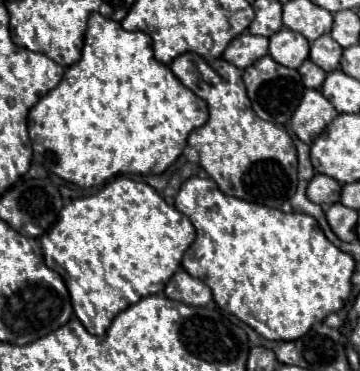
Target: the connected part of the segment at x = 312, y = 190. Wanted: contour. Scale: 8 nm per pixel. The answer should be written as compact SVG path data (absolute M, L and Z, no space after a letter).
M315 174L307 186L307 198L315 204L335 204L341 196L341 184L325 174Z

